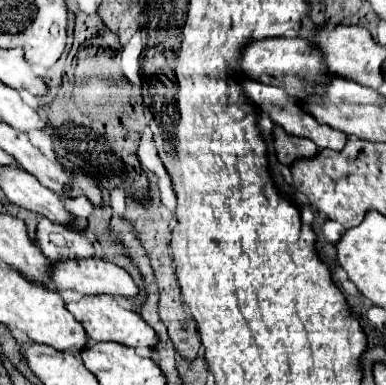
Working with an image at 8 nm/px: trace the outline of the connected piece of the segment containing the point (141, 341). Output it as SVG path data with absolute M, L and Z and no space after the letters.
M110 295L82 297L82 301L78 301L78 303L68 303L66 309L76 317L78 323L82 323L88 337L94 341L114 341L114 343L122 343L122 345L134 347L134 349L136 347L154 349L158 343L158 335L154 333L154 329L138 313L122 309L118 305L118 301Z

